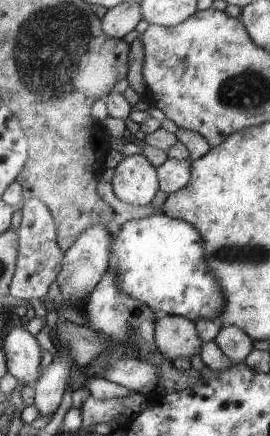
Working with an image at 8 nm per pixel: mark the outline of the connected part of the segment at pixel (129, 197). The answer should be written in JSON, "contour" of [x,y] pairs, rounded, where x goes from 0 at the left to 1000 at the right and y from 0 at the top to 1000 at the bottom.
{"contour":[[[530,353],[467,358],[422,385],[422,399],[407,420],[426,450],[444,461],[485,470],[552,470],[596,431],[581,385]]]}

